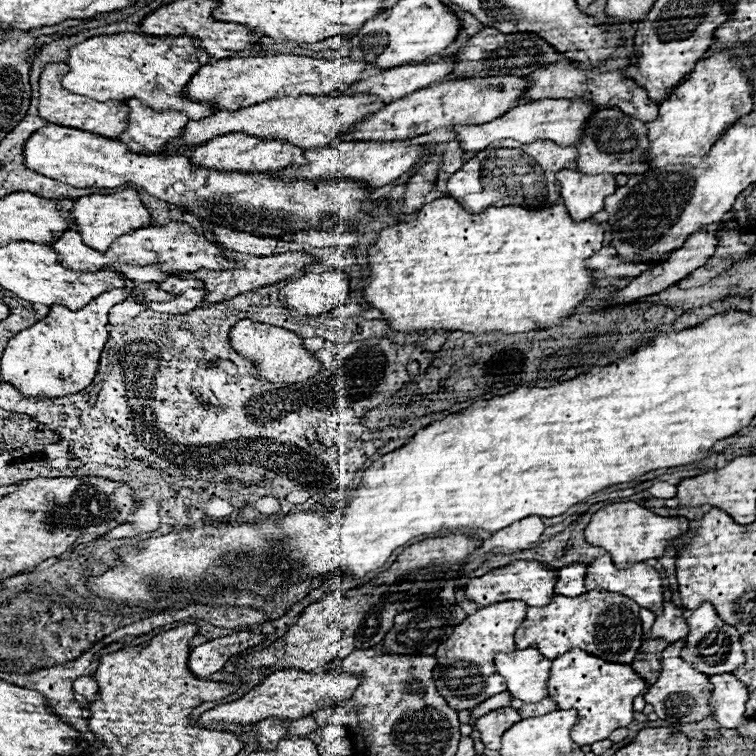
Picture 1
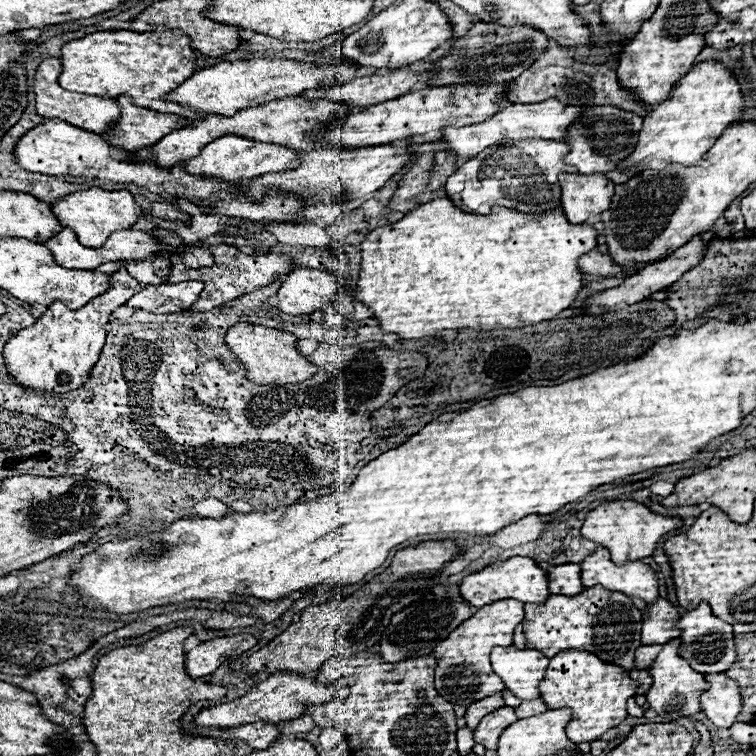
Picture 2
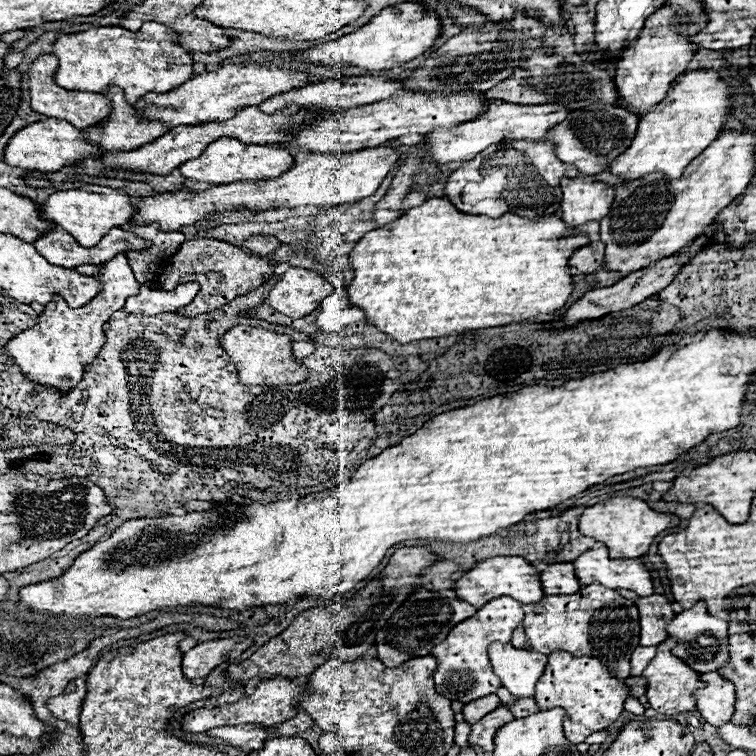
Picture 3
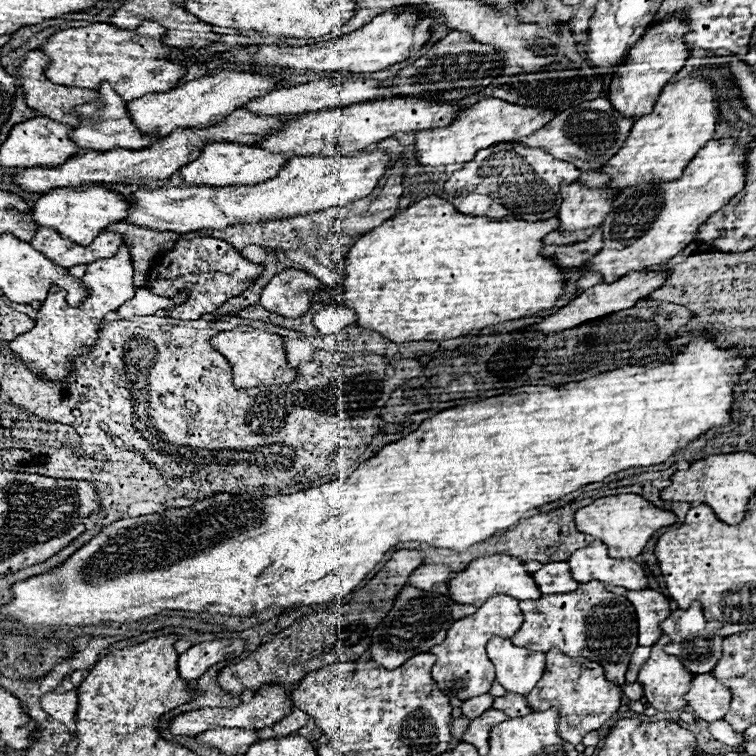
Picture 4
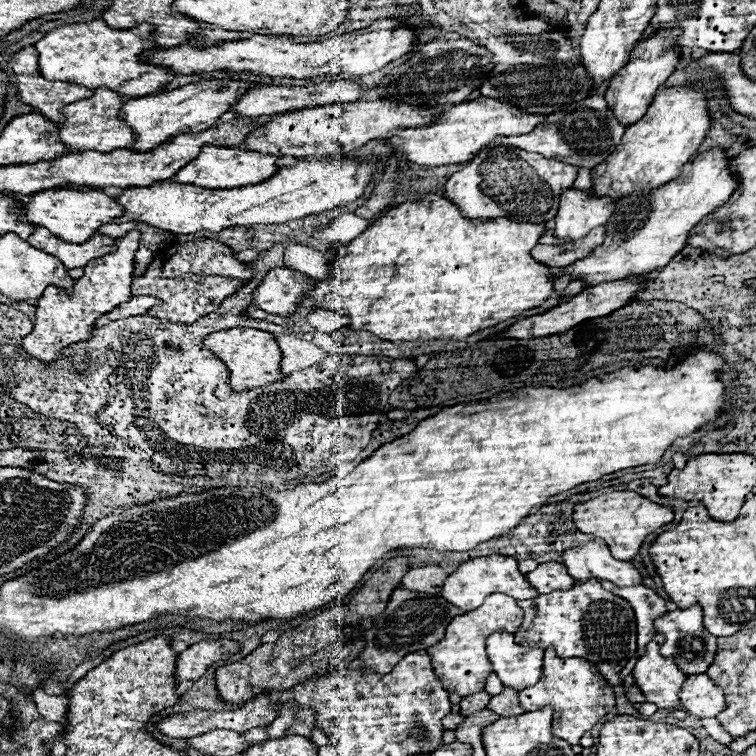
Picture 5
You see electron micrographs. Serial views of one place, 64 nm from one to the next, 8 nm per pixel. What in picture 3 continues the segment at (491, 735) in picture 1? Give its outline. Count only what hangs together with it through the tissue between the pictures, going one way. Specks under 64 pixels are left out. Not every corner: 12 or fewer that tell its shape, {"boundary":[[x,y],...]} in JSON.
{"boundary":[[496,708],[476,724],[470,746],[492,752],[494,732],[514,720],[506,708]]}

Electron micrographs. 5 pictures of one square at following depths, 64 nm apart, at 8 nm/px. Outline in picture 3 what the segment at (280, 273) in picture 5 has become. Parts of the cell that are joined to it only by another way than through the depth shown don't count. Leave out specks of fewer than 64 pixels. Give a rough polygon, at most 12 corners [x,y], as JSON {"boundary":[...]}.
{"boundary":[[288,268],[264,304],[296,320],[314,312],[332,284]]}

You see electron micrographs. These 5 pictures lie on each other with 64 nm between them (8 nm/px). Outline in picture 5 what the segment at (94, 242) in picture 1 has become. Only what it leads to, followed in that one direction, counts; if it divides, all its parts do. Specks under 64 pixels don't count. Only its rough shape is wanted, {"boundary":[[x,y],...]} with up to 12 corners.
{"boundary":[[52,188],[24,206],[32,226],[82,244],[122,208],[104,190]]}

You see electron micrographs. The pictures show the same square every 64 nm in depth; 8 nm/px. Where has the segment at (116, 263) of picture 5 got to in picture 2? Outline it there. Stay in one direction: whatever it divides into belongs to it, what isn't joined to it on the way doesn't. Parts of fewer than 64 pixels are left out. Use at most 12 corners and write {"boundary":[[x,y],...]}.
{"boundary":[[120,268],[78,310],[50,304],[4,346],[26,388],[64,394],[98,362],[114,308],[140,284]]}

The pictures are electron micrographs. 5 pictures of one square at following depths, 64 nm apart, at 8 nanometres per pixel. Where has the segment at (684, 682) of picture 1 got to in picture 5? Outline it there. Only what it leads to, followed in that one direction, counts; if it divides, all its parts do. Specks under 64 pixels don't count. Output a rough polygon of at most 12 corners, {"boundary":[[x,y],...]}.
{"boundary":[[656,634],[638,658],[636,686],[658,708],[680,708],[686,676],[660,656]]}

